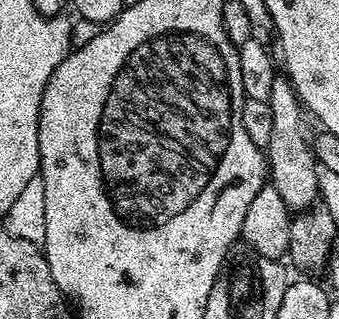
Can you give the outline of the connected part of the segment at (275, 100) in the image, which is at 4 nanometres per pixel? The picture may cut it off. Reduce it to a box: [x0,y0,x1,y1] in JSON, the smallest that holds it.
[265,75,320,211]

